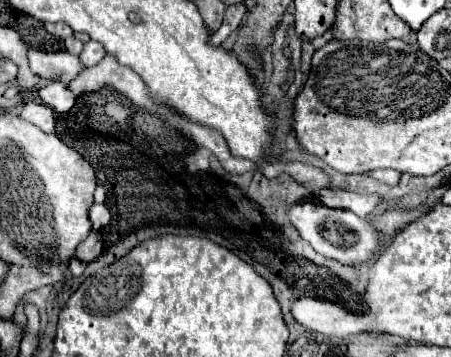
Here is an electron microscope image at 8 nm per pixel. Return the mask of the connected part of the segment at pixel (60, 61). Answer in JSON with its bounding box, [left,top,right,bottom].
[29,50,85,86]

